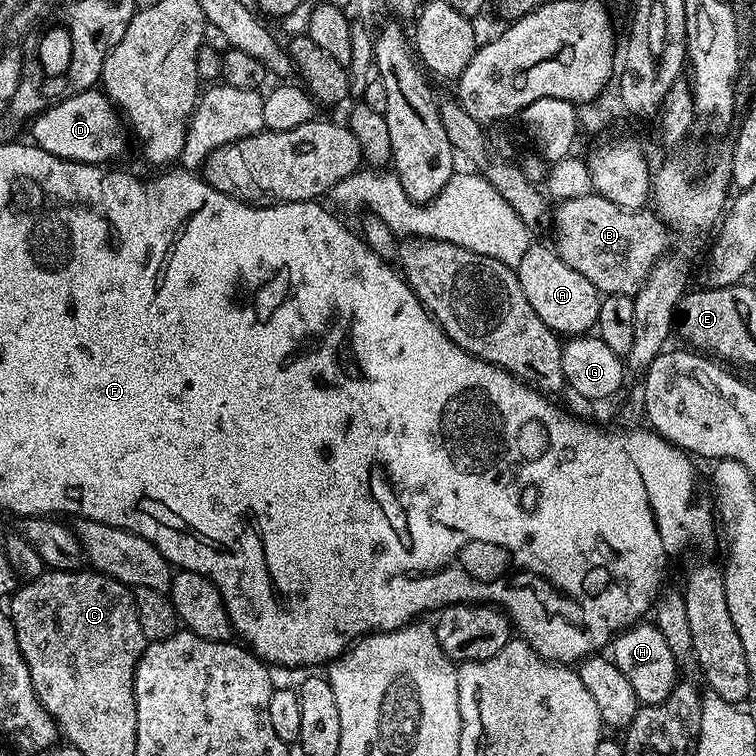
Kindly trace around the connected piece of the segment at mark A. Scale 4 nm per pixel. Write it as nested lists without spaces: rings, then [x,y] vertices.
[[[529,243],[526,254],[522,254],[522,262],[514,266],[518,282],[522,286],[522,294],[526,294],[526,302],[534,310],[538,318],[551,332],[564,338],[588,334],[596,327],[601,293],[590,282],[590,278],[582,278],[578,270],[566,266],[562,258],[551,247],[544,244]]]

